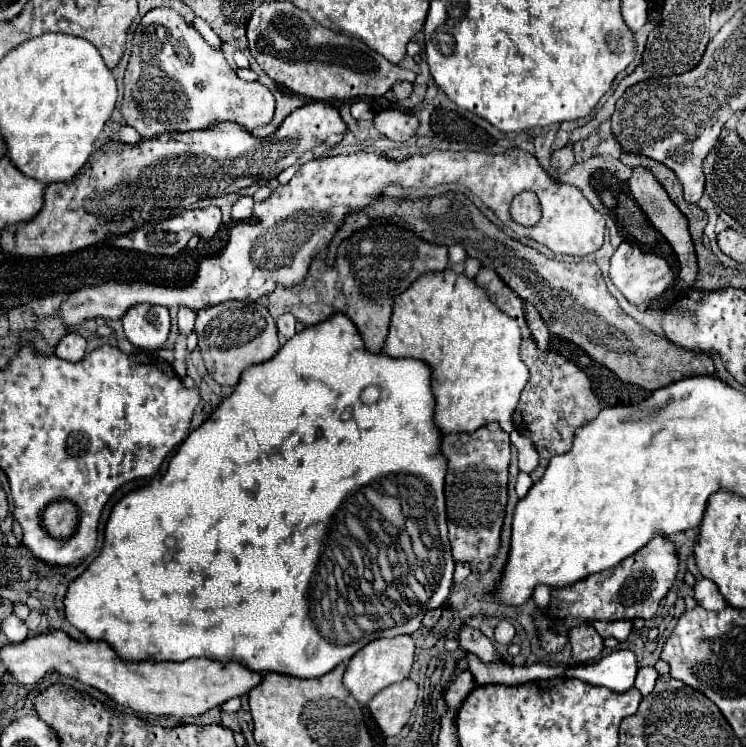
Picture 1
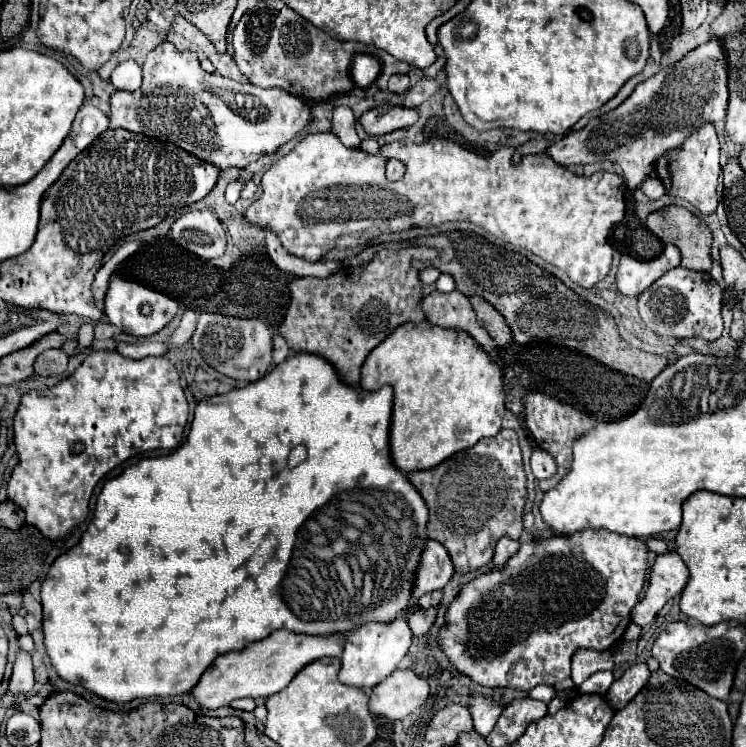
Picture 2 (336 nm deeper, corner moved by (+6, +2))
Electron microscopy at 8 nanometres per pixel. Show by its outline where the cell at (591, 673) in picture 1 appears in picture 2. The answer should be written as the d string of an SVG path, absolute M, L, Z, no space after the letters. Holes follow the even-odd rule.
M604 670L604 672L596 672L596 674L592 674L592 676L580 686L580 692L582 692L582 694L600 694L600 696L604 696L606 690L610 688L612 680L614 680L612 672L606 672L606 670Z

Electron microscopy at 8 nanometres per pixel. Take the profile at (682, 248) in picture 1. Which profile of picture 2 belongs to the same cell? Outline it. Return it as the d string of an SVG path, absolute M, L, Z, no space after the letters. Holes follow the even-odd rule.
M668 206L664 210L652 212L646 220L646 226L662 240L668 244L674 244L676 248L680 248L682 252L682 266L688 270L698 270L698 272L710 272L712 266L712 256L710 256L710 248L712 248L712 232L710 228L692 212L688 212L686 208L680 206Z

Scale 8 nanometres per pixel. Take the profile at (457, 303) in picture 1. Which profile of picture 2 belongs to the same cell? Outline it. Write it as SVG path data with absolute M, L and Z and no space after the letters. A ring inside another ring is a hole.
M406 322L402 324L400 328L396 328L382 344L378 344L370 356L366 358L366 362L362 364L362 378L360 378L360 386L364 390L378 390L382 386L392 386L394 390L394 408L392 408L392 422L390 422L390 458L394 462L394 466L404 472L404 474L410 474L414 470L430 470L434 466L438 466L440 462L444 462L446 458L450 458L452 454L460 452L460 450L466 450L470 446L474 446L478 440L482 438L492 438L500 432L500 424L502 424L502 416L504 416L504 386L502 386L502 372L498 368L498 364L484 352L484 348L472 338L472 336L466 336L466 332L462 330L446 330L446 328L440 328L440 326L434 326L430 322L420 322L420 324L412 324L412 322Z

